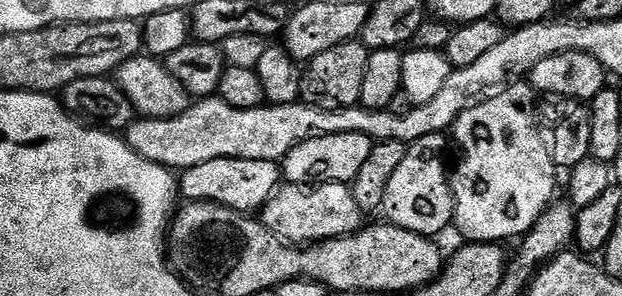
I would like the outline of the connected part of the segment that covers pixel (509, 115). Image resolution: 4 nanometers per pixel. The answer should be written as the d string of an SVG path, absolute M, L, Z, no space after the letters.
M517 80L512 84L500 90L494 98L487 98L477 103L476 106L470 106L468 110L464 110L460 116L458 116L456 122L451 127L451 138L461 145L461 150L465 153L465 159L461 162L461 167L457 170L457 178L452 179L451 185L453 187L453 222L455 223L455 230L462 234L462 239L469 242L492 242L494 244L504 243L504 238L514 238L514 240L520 239L522 236L529 233L532 226L539 220L539 216L545 209L554 201L555 195L553 195L553 189L557 186L557 174L559 175L558 167L554 166L551 156L547 152L547 148L543 144L541 139L541 132L539 129L538 119L535 117L529 109L533 106L533 98L535 99L535 91L528 81Z

